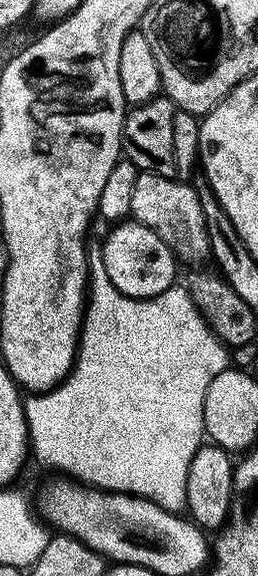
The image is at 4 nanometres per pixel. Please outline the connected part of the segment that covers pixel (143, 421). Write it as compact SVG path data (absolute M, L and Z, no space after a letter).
M110 285L92 286L87 298L79 354L71 374L62 385L50 393L34 394L24 404L30 446L34 458L37 457L43 466L49 469L55 468L63 472L60 474L87 487L97 488L102 492L132 493L134 496L147 498L163 508L168 508L170 512L180 512L186 506L186 479L190 463L193 462L195 454L205 441L207 391L210 390L211 383L230 368L229 356L231 355L228 348L218 340L209 329L206 321L202 319L200 309L195 307L188 288L176 285L163 295L153 297L151 301L143 301L124 296L117 288Z

